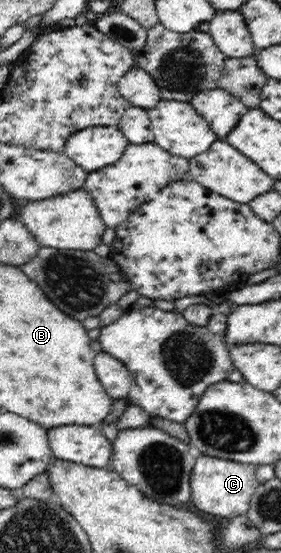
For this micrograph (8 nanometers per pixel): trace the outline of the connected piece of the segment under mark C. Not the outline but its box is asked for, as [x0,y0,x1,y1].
[190,454,259,518]

